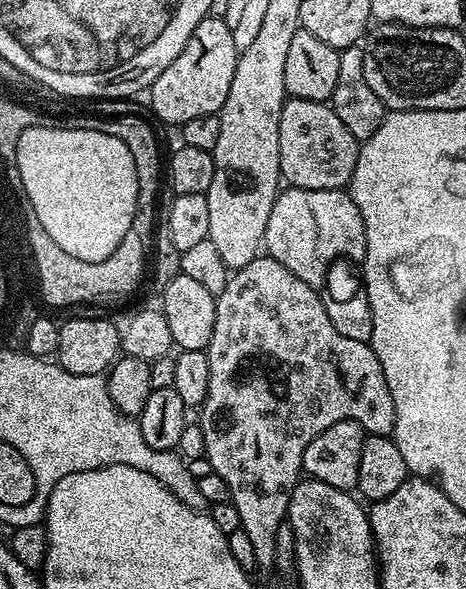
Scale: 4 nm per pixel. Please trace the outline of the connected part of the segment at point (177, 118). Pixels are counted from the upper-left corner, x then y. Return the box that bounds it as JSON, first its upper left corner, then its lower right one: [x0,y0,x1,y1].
[147,16,239,126]

